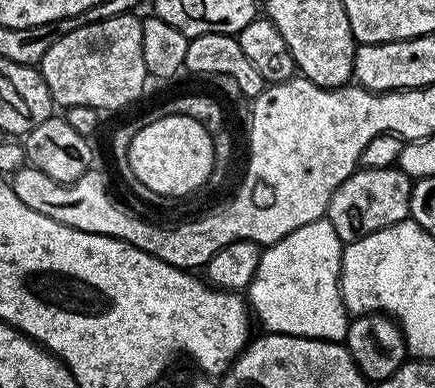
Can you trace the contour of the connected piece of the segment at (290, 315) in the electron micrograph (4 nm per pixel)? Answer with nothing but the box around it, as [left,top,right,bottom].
[249,218,349,341]

